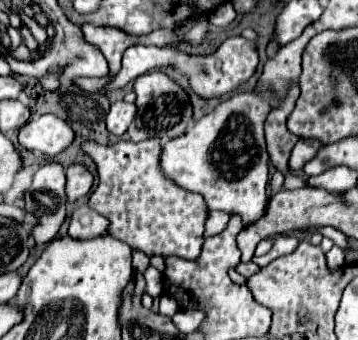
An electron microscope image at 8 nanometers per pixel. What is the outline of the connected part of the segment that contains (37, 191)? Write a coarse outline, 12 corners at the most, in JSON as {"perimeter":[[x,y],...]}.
{"perimeter":[[46,163],[24,195],[36,245],[66,219],[64,167]]}

